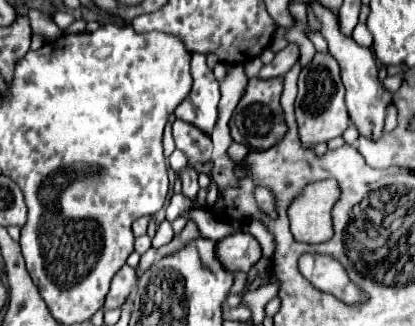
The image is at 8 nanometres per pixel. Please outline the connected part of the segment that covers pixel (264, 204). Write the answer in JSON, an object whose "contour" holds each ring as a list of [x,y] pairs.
{"contour":[[[257,186],[253,190],[253,196],[255,196],[255,202],[257,206],[261,208],[263,214],[267,214],[269,218],[277,218],[277,208],[275,208],[275,194],[265,188],[265,186]]]}

